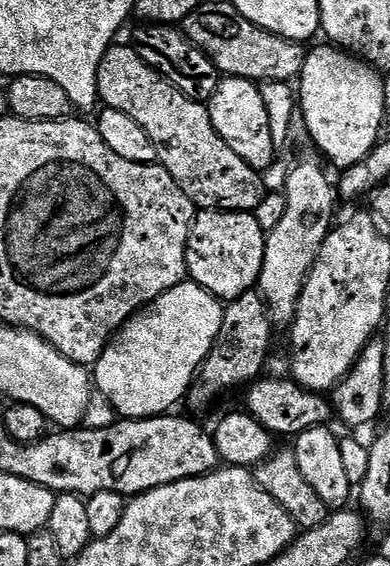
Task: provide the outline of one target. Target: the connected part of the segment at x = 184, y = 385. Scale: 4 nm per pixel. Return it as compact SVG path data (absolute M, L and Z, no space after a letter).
M185 281L170 288L130 317L106 345L92 367L99 394L106 397L115 412L124 419L145 420L169 412L170 407L187 396L219 335L224 313L221 300L194 282Z

